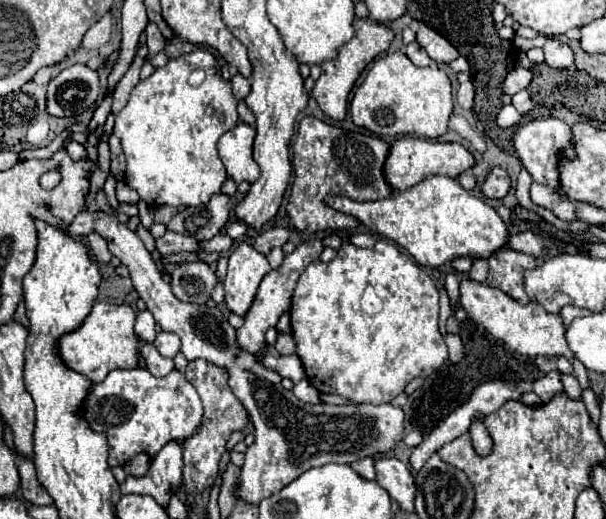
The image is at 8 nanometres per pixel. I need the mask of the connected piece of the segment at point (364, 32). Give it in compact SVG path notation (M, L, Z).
M355 19L353 21L353 29L355 35L351 41L347 41L345 45L339 47L337 57L331 61L321 63L321 77L315 81L315 87L311 91L311 95L317 99L321 111L325 115L329 115L335 121L343 121L347 115L347 97L357 81L357 77L363 73L363 69L381 53L385 53L389 49L389 43L393 41L393 31L387 29L385 25L379 25L371 19Z

